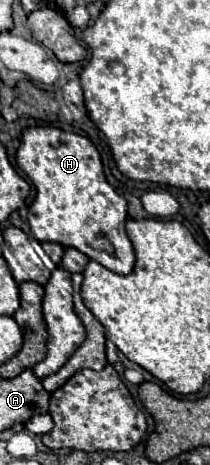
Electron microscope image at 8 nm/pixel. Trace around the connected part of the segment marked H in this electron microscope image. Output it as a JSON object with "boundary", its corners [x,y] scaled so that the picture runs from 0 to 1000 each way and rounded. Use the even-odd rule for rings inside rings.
{"boundary":[[[143,271],[105,284],[76,353],[171,400],[171,426],[133,447],[143,505],[162,514],[343,529],[552,589],[629,585],[648,555],[590,495],[605,432],[505,391],[476,331],[410,292],[238,271]]]}

